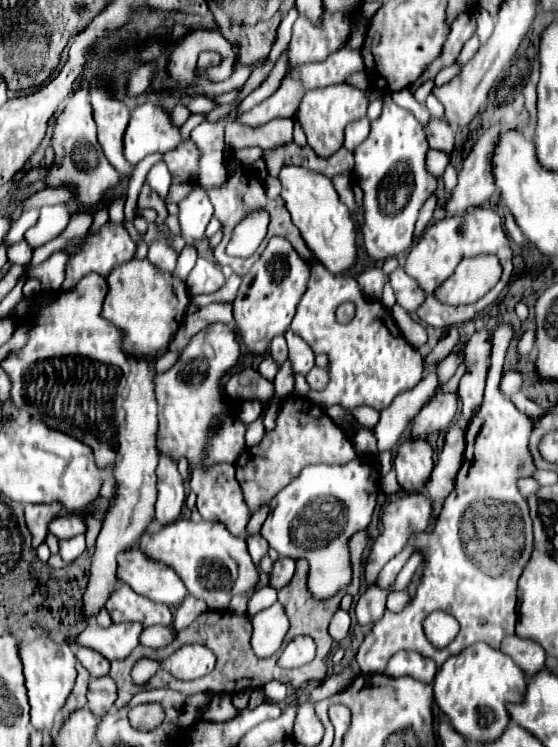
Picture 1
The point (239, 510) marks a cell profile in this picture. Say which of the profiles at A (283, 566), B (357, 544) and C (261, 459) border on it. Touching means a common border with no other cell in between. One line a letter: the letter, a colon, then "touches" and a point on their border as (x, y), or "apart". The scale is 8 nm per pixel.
A: apart
B: apart
C: touches (241, 489)

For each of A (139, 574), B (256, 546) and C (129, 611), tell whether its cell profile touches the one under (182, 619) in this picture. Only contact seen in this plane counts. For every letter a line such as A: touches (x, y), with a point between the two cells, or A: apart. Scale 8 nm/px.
A: touches (182, 600)
B: apart
C: touches (172, 617)

